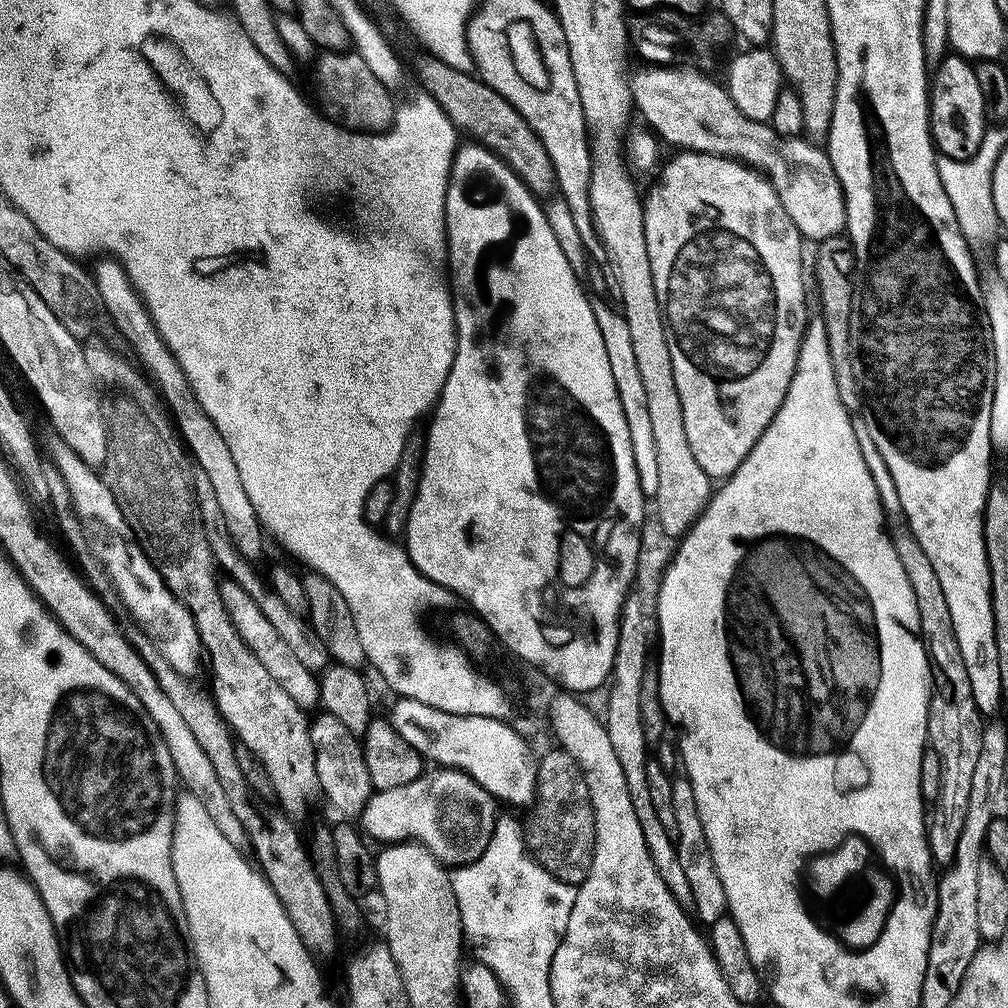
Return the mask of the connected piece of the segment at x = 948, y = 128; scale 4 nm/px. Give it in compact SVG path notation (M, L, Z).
M949 54L940 64L940 69L935 69L934 79L930 84L930 115L932 118L932 142L940 156L954 158L955 160L969 160L978 154L982 146L982 138L990 127L986 114L986 102L982 98L982 86L978 86L976 69L969 61L957 54Z

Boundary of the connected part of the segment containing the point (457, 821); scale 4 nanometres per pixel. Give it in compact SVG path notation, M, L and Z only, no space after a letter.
M441 767L432 771L410 786L376 792L364 808L363 831L369 837L381 840L384 846L415 842L430 850L439 864L452 870L463 868L482 858L490 846L498 823L498 801L458 768Z

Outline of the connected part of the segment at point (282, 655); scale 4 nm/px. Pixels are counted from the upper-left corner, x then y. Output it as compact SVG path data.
M229 578L221 583L220 593L228 610L228 616L232 619L232 624L244 639L248 649L256 655L258 662L262 662L262 666L266 666L270 678L274 678L274 682L278 682L278 686L282 686L282 690L286 690L286 694L290 694L290 698L294 698L294 702L299 708L319 709L321 707L320 684L317 677L310 670L306 670L306 666L302 666L302 661L295 656L294 650L290 646L286 646L282 634L278 634L278 630L274 630L274 626L270 626L266 614L262 614L262 610L258 610L258 606L250 598L250 594L246 594L246 590L242 590L242 586L238 586Z

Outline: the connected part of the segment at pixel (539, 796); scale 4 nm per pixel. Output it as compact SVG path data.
M555 750L548 757L540 760L538 770L538 786L536 787L536 802L527 813L528 824L523 825L524 839L529 852L536 861L554 878L563 884L579 886L586 882L590 874L590 866L594 866L594 850L596 849L596 823L594 822L594 806L590 802L590 790L586 786L586 778L569 752Z

